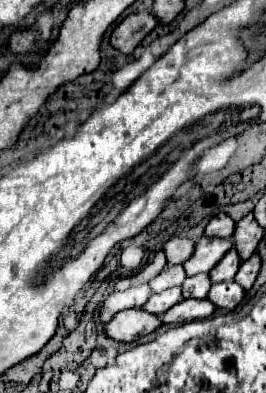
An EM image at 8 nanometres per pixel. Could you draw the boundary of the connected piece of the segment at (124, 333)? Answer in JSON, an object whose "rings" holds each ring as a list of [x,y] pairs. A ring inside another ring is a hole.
{"rings":[[[123,309],[113,315],[113,319],[103,327],[105,335],[117,343],[131,343],[139,337],[153,333],[161,325],[157,315],[143,309]]]}

